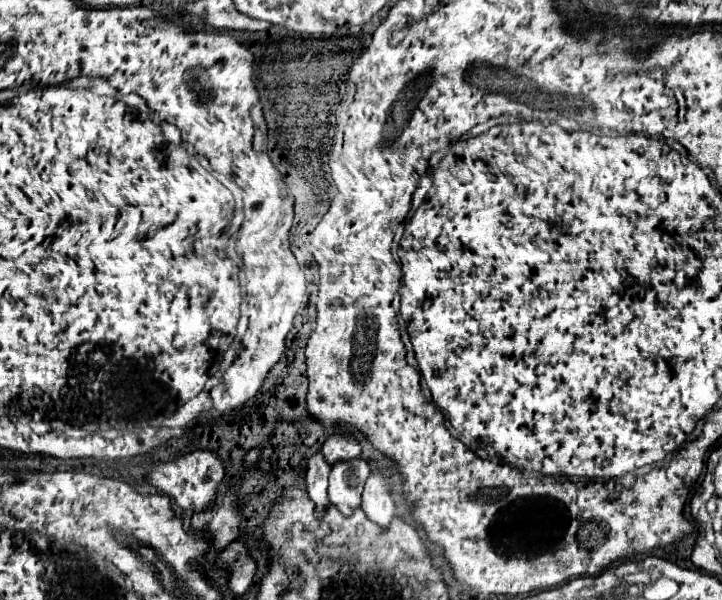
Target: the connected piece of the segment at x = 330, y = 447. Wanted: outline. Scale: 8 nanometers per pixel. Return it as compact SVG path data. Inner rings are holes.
M334 434L322 446L324 460L334 466L336 462L346 462L360 456L360 446L352 434Z

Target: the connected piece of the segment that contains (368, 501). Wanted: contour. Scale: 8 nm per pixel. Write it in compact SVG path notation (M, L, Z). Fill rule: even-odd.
M372 472L362 494L362 510L364 514L376 522L384 532L388 530L394 518L394 500L388 492L388 484L380 472Z

